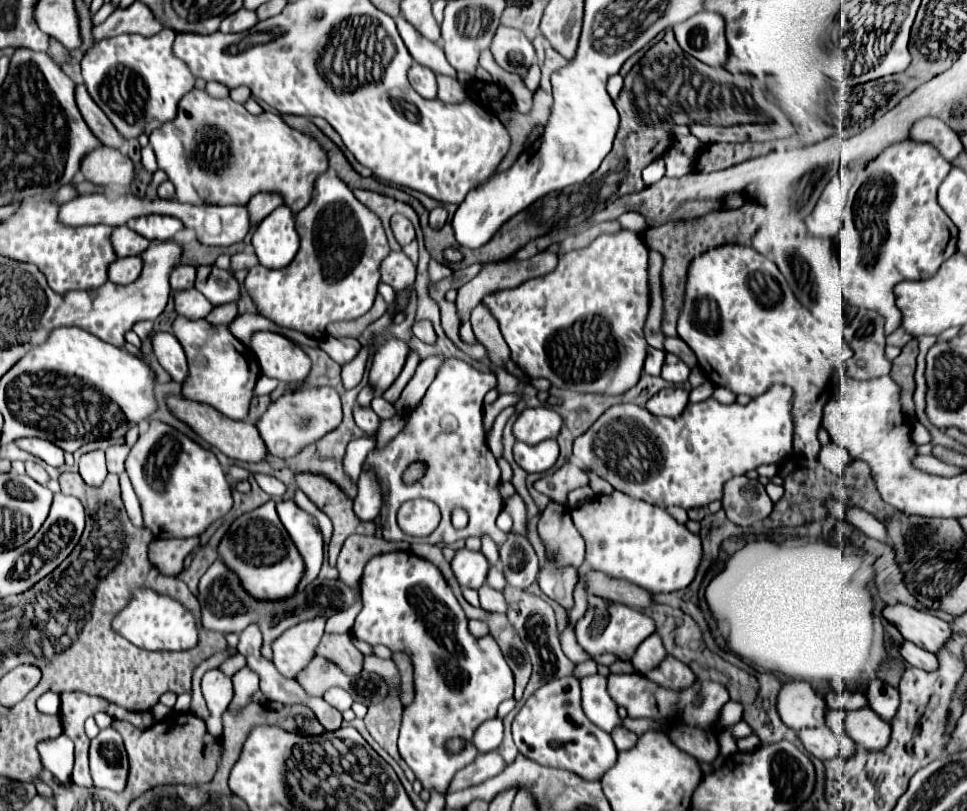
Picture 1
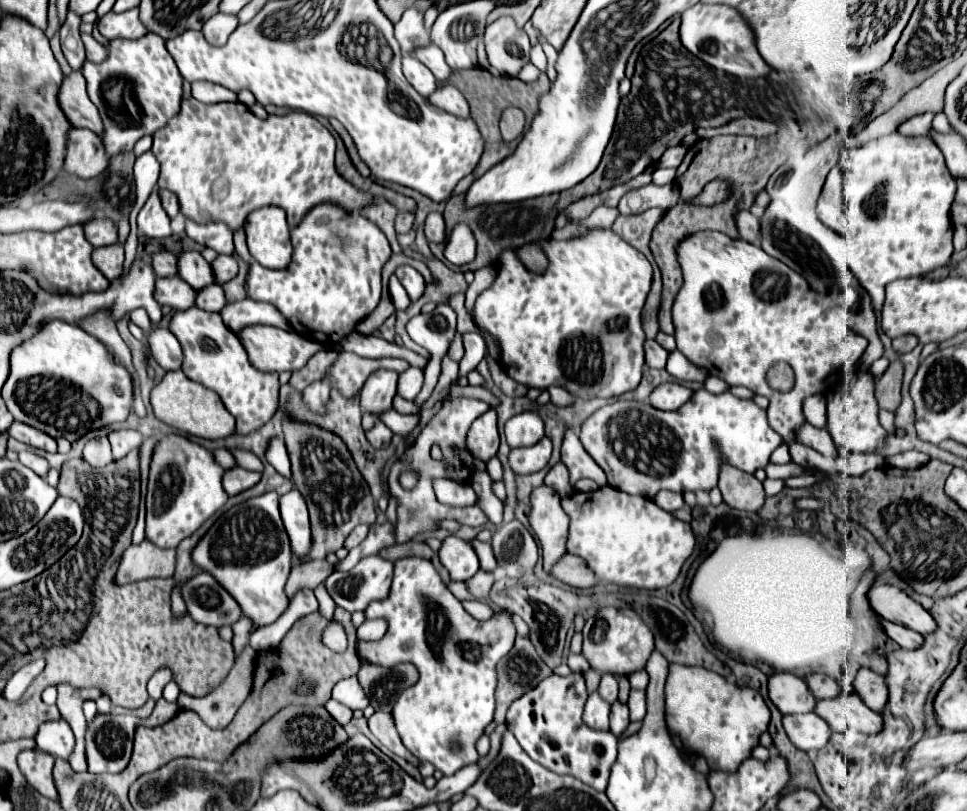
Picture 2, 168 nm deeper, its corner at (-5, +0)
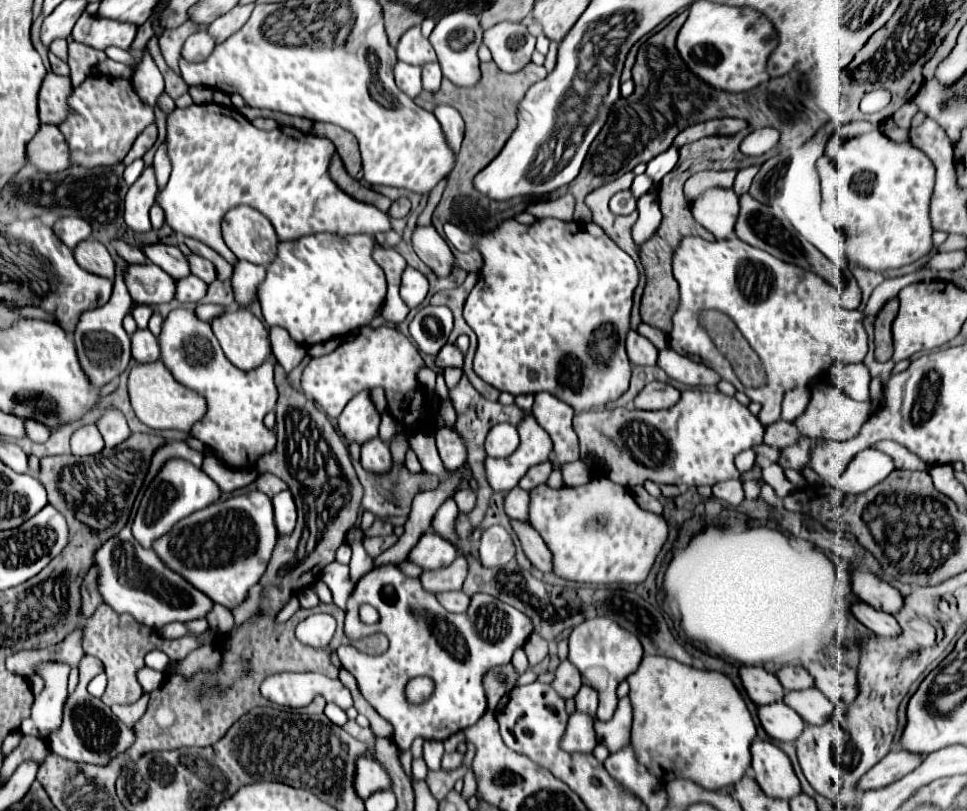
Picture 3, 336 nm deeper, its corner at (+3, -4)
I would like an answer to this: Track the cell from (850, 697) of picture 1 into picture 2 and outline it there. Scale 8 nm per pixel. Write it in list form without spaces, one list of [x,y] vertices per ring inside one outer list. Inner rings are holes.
[[[810,674],[806,678],[806,684],[810,688],[810,692],[818,698],[818,700],[824,700],[824,698],[838,698],[842,694],[842,688],[840,684],[826,676],[826,674]]]

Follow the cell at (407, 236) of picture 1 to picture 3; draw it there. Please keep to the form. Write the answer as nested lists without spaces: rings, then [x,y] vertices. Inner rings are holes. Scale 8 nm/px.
[[[402,196],[402,198],[398,198],[398,200],[392,202],[388,214],[390,214],[390,218],[404,218],[408,214],[408,210],[410,210],[410,200]]]

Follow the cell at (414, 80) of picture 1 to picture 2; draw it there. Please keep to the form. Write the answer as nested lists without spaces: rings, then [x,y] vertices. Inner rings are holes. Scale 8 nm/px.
[[[404,54],[404,56],[402,56],[402,70],[404,70],[406,80],[408,80],[422,96],[428,98],[428,96],[436,90],[436,78],[434,78],[434,74],[432,74],[420,60],[416,60],[414,56],[410,56],[410,54]]]

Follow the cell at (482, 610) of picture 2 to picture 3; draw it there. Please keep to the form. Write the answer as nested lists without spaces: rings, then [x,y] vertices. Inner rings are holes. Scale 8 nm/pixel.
[[[462,590],[442,592],[442,594],[436,594],[436,598],[448,612],[466,612],[466,608],[470,604],[470,598]]]

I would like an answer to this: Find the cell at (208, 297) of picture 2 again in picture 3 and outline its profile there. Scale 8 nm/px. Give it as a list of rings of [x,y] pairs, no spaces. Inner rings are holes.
[[[186,276],[176,280],[176,300],[182,304],[196,304],[204,298],[208,286],[198,276]]]

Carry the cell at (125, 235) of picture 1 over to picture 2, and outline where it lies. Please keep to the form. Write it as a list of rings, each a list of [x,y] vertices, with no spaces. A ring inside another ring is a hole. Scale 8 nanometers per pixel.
[[[94,218],[84,224],[84,230],[88,242],[92,242],[96,248],[118,244],[118,228],[108,218]]]

